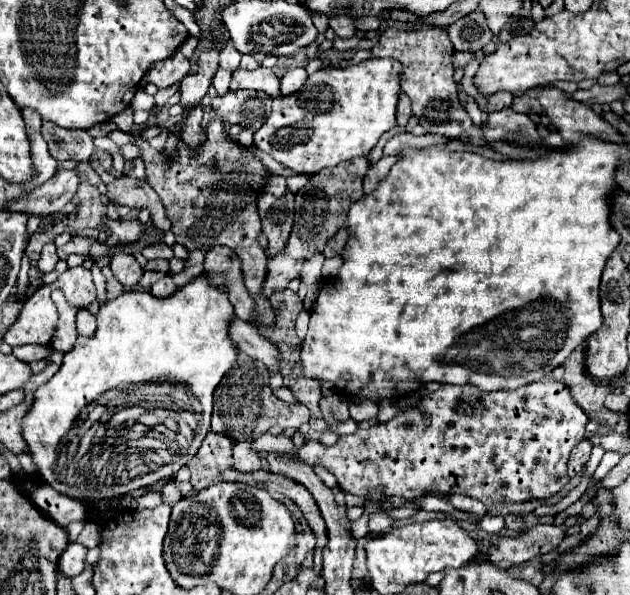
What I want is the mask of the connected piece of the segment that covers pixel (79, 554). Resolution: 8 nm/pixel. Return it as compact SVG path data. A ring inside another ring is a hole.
M77 542L69 544L65 548L65 552L61 554L61 558L59 558L59 572L63 576L67 576L67 578L77 576L85 568L85 562L83 562L85 560L85 554L87 554L87 548L85 546L81 546Z

